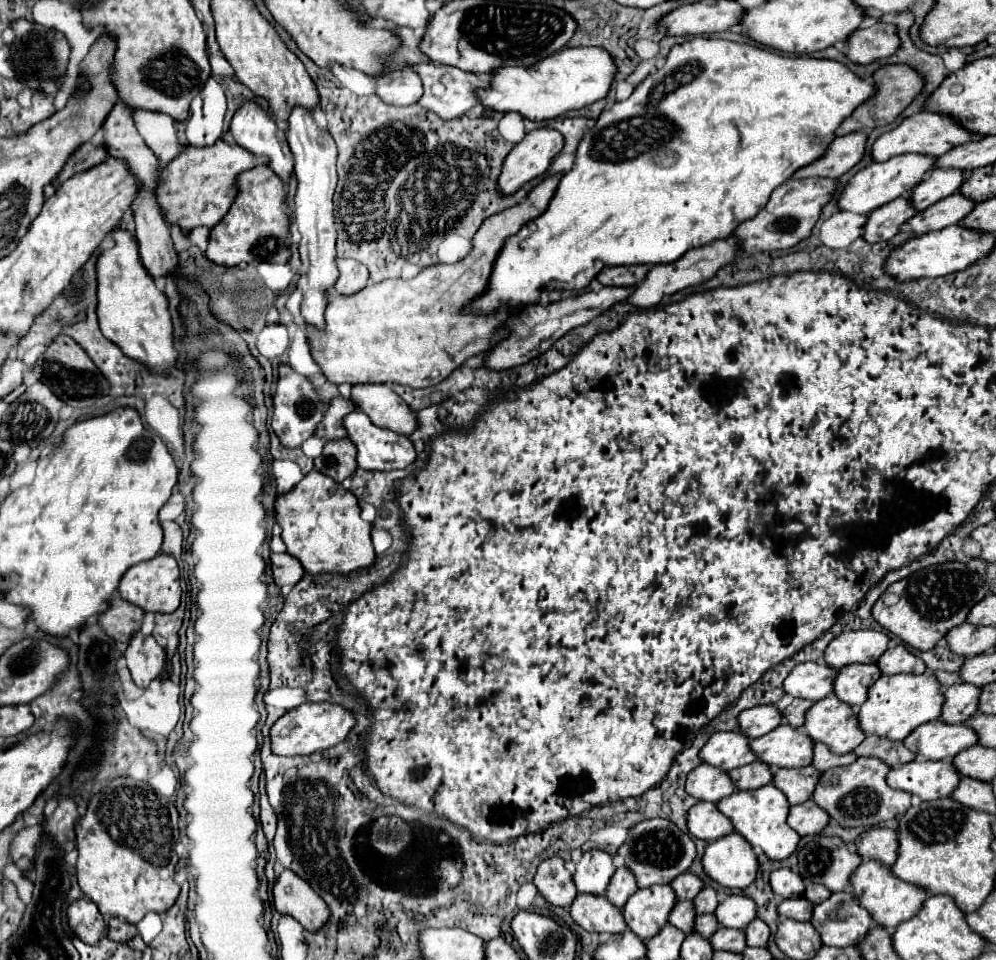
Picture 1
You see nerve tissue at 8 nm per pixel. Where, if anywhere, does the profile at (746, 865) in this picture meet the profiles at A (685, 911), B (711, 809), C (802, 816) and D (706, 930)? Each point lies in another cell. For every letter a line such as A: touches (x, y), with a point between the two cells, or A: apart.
A: apart
B: touches (721, 836)
C: apart
D: apart

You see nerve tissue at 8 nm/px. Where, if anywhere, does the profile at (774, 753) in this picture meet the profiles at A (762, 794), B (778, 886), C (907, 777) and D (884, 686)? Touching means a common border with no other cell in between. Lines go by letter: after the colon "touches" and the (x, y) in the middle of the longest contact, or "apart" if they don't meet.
A: apart
B: apart
C: apart
D: apart

